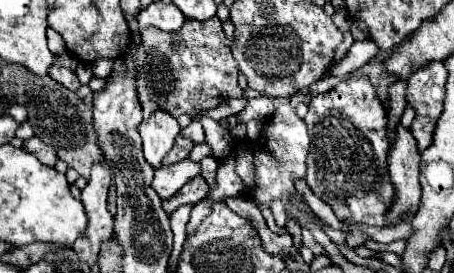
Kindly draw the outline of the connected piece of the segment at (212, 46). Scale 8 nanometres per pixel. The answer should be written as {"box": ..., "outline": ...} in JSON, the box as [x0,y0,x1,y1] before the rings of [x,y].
{"box":[138,17,242,119],"outline":[[[212,17],[208,21],[186,21],[184,27],[176,33],[164,33],[156,27],[148,27],[142,31],[142,43],[138,47],[138,99],[144,111],[144,119],[148,119],[158,109],[166,109],[172,117],[196,117],[200,111],[216,109],[230,97],[242,97],[242,89],[238,87],[238,65],[232,59],[230,41],[224,35],[222,21],[218,17]]]}

